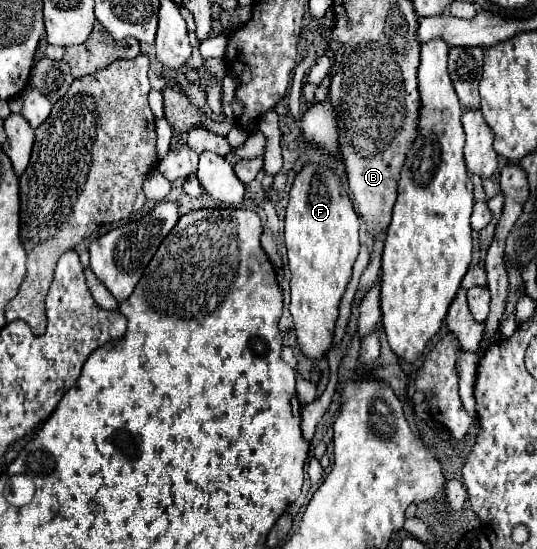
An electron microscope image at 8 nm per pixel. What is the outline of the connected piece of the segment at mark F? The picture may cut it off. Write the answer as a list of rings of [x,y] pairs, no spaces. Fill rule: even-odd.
[[[307,165],[295,177],[285,215],[285,245],[291,267],[289,311],[295,323],[297,347],[307,359],[319,361],[333,345],[335,323],[339,317],[339,303],[351,281],[353,263],[359,253],[359,217],[353,209],[353,203],[349,201],[349,195],[341,185],[341,179],[327,165]]]

